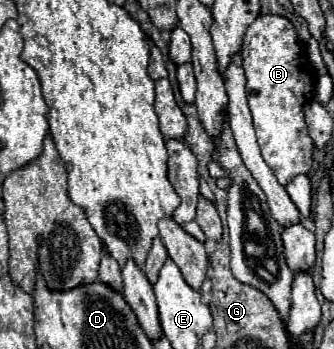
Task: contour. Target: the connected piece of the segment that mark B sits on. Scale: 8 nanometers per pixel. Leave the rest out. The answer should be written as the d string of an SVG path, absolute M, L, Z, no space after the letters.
M258 16L246 30L242 42L242 66L246 72L246 94L258 146L264 162L272 168L280 184L288 184L298 174L308 174L312 166L312 138L308 134L302 106L312 100L316 70L296 40L292 24L284 16Z

